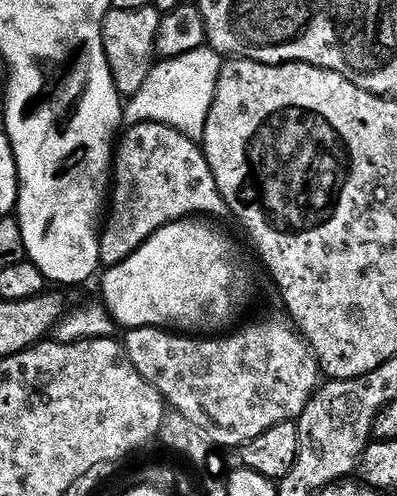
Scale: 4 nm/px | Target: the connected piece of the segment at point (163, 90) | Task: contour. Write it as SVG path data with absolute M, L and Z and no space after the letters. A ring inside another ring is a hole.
M211 48L157 61L148 74L146 84L142 84L137 94L131 95L129 102L132 103L124 106L124 122L161 122L182 132L187 138L203 139L221 65L221 55Z

